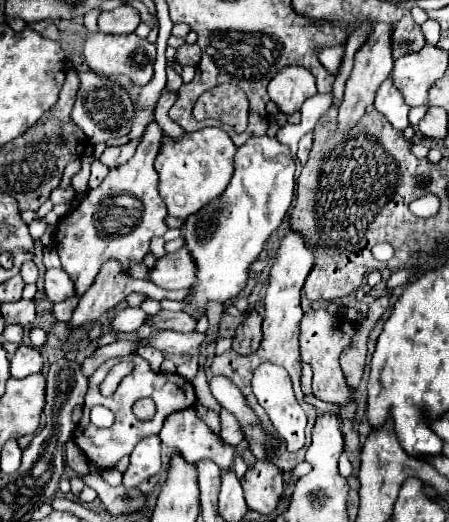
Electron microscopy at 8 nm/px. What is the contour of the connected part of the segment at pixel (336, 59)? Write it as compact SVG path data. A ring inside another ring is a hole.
M345 43L335 45L335 47L325 47L319 51L319 61L329 73L337 73L337 69L341 67L343 53L345 53Z

